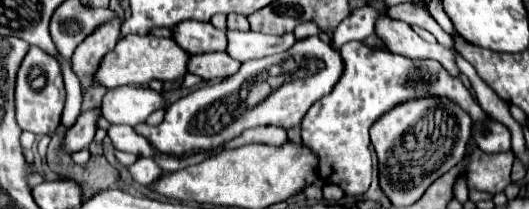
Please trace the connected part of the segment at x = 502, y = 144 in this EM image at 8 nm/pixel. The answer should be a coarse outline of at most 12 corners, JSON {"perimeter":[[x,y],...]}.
{"perimeter":[[498,121],[474,123],[484,153],[510,151],[510,131]]}

